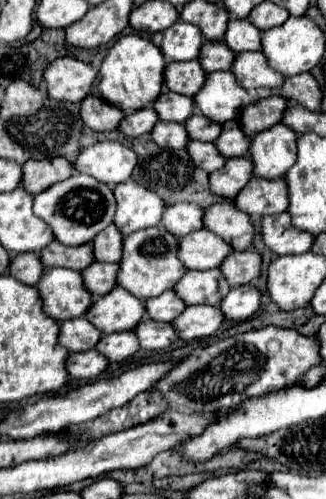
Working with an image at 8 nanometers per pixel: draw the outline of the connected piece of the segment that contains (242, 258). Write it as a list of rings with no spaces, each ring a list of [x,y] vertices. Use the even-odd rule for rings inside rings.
[[[234,251],[232,255],[226,257],[226,261],[222,263],[222,273],[228,279],[228,283],[232,287],[238,285],[246,285],[252,279],[256,279],[260,275],[260,267],[262,267],[262,257],[256,251]]]

